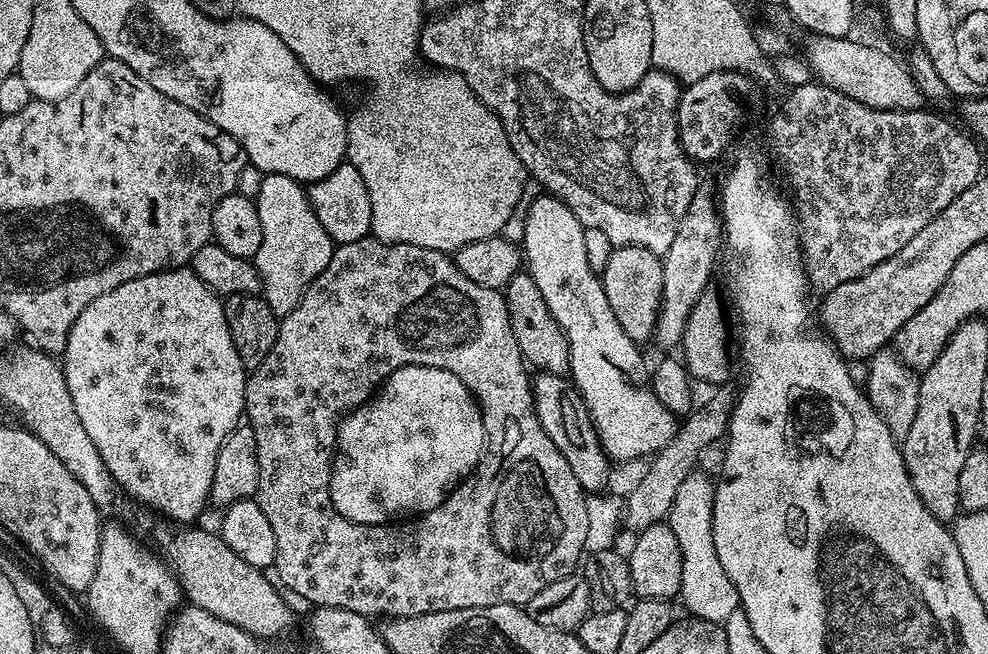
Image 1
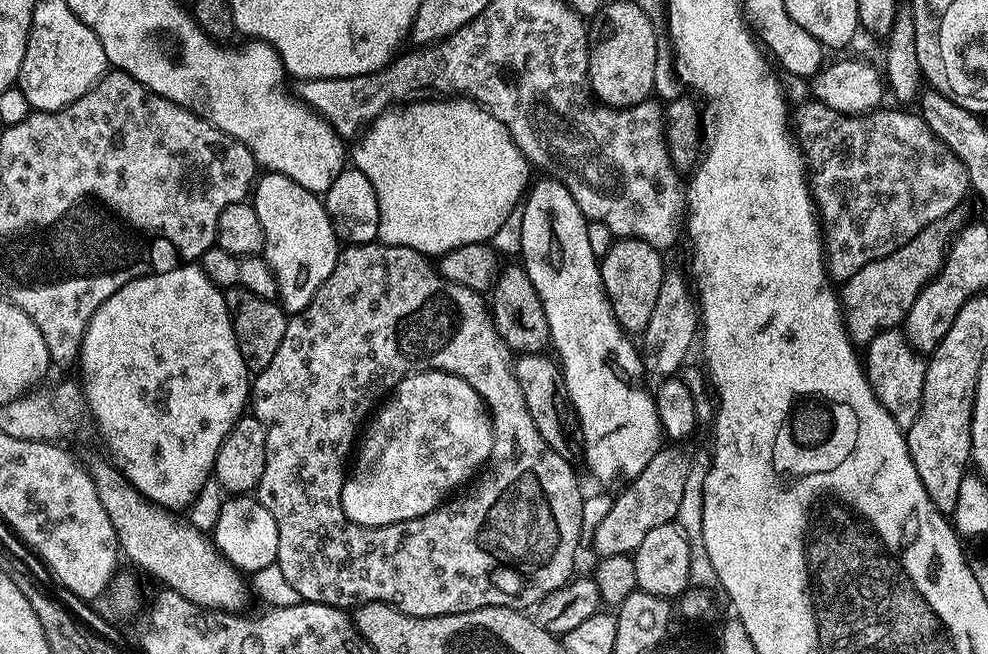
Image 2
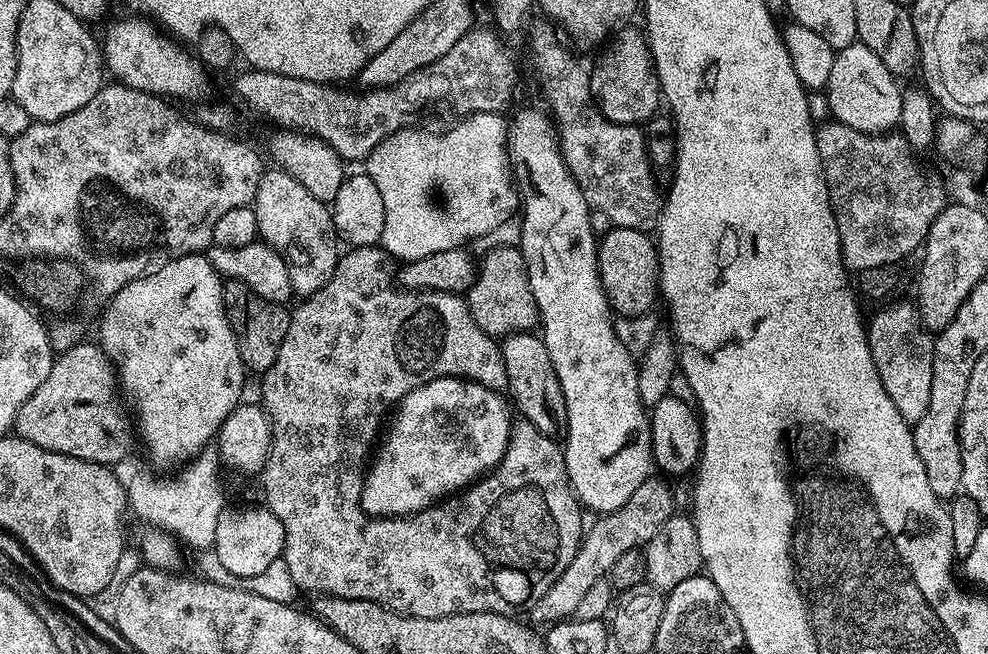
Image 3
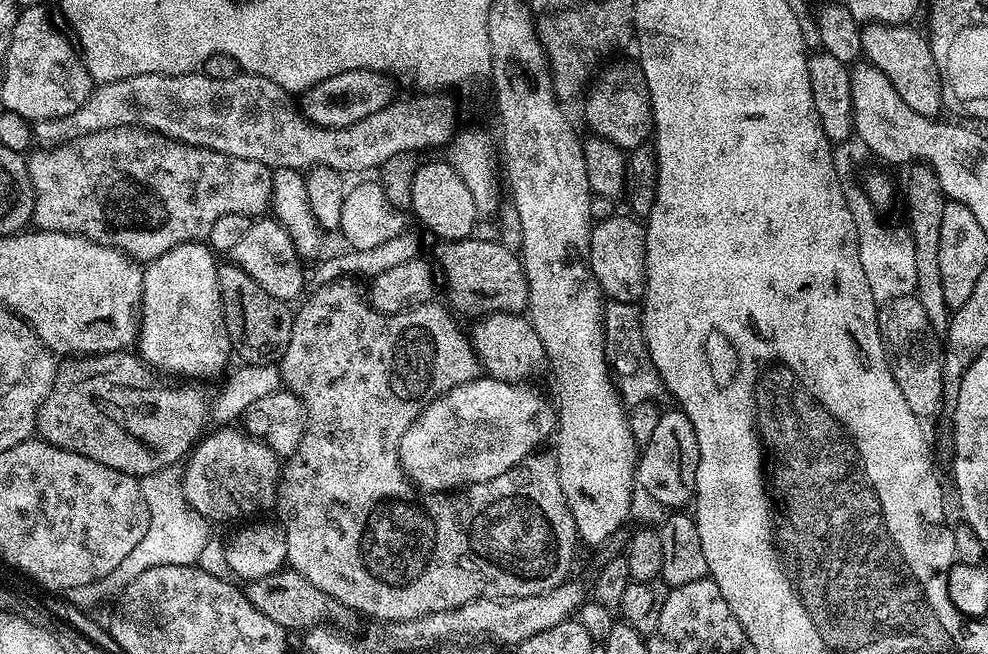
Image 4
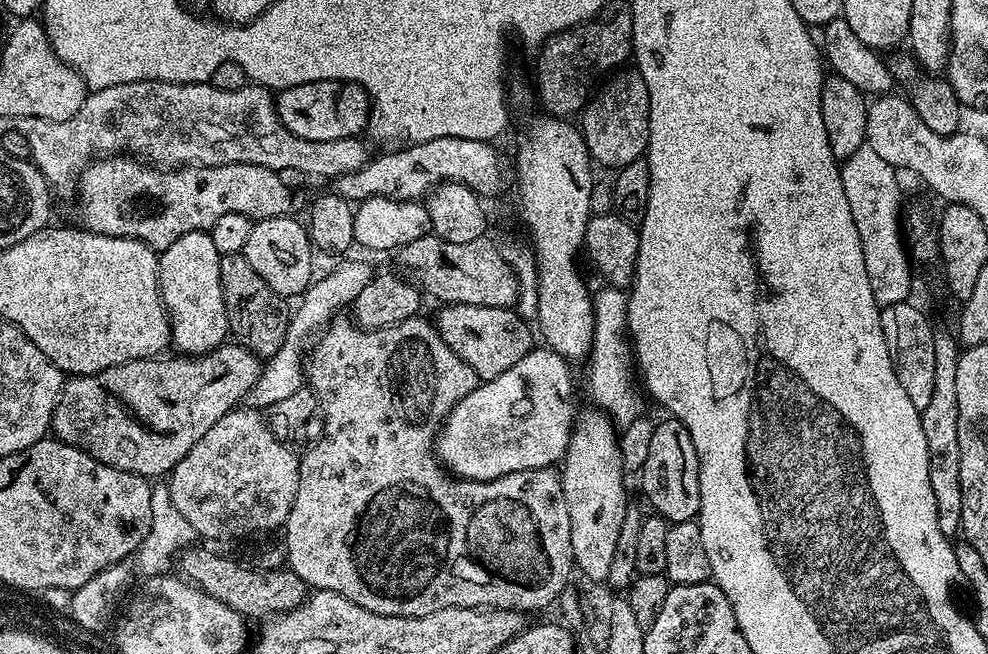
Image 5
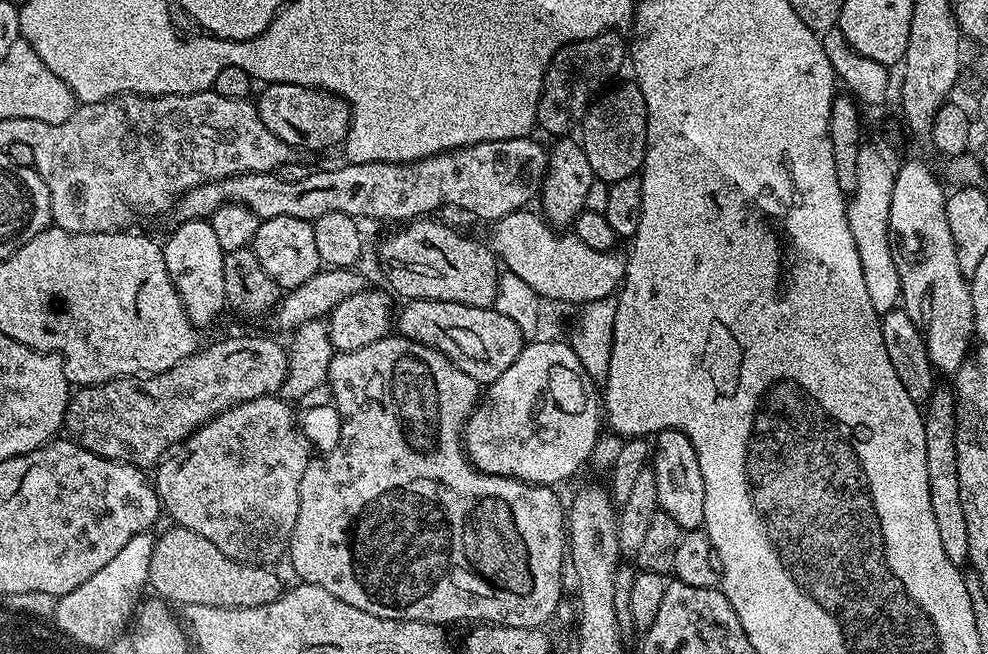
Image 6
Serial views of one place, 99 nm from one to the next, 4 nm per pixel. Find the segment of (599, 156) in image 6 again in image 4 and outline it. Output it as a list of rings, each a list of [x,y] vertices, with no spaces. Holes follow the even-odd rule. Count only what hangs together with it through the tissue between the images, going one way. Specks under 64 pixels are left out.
[[[635,59],[615,60],[595,73],[583,97],[584,116],[593,133],[614,142],[620,148],[631,150],[639,148],[653,135],[652,95],[646,86],[646,74]]]

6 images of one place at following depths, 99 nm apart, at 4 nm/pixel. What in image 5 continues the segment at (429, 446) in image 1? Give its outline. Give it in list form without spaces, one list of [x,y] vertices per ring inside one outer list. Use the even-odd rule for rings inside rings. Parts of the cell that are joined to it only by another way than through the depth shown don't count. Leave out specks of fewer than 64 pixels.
[[[536,346],[510,370],[493,380],[477,383],[476,389],[463,396],[440,425],[434,445],[440,463],[461,480],[497,480],[511,472],[533,472],[559,465],[568,453],[568,437],[578,419],[568,368],[569,361],[557,352],[547,346]]]

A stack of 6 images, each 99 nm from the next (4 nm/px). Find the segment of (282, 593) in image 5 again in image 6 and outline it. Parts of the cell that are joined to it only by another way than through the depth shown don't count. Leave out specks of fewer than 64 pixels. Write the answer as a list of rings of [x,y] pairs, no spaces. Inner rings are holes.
[[[172,526],[155,541],[153,557],[150,561],[148,584],[156,587],[161,597],[167,601],[177,600],[181,606],[201,604],[215,608],[245,608],[246,606],[266,606],[266,602],[274,602],[284,591],[286,584],[280,581],[280,576],[268,566],[258,564],[244,564],[241,560],[231,560],[214,542],[202,538],[202,534],[194,534],[194,530],[186,530],[179,526]]]

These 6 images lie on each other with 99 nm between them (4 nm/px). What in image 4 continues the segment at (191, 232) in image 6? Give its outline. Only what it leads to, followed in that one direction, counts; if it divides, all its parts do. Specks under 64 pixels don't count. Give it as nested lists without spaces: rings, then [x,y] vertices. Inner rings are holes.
[[[193,242],[174,246],[144,268],[144,292],[138,305],[138,355],[157,373],[169,372],[172,376],[193,376],[196,380],[204,380],[229,367],[228,356],[233,355],[233,350],[220,301],[217,263],[217,257],[207,243]]]

